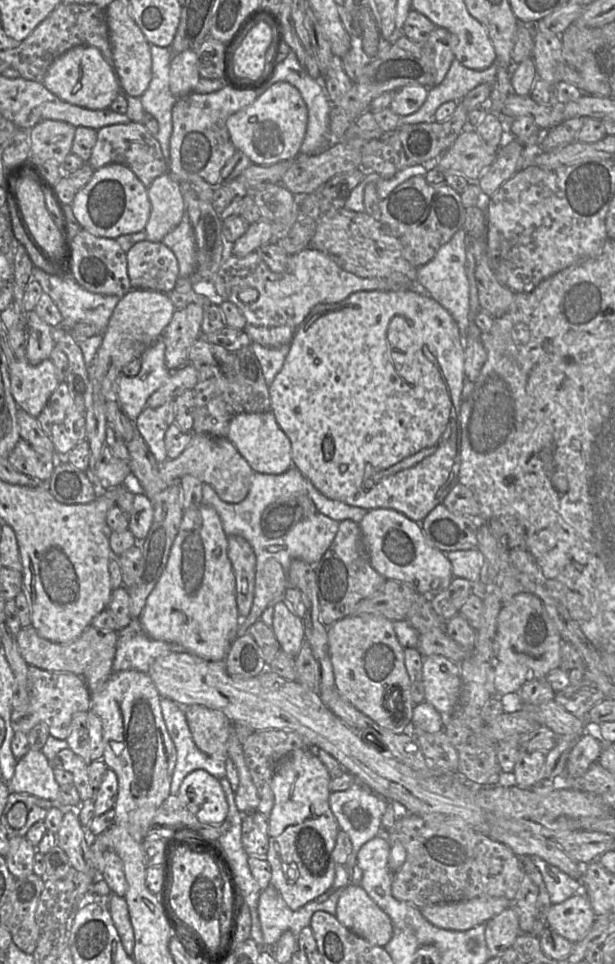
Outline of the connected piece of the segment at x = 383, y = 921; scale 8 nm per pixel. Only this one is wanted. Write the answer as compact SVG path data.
M350 883L344 887L335 916L345 927L373 945L384 947L392 938L389 916L359 885Z

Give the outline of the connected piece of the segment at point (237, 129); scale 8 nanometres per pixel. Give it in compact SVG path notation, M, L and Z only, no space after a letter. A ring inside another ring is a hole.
M284 81L268 87L252 104L231 115L226 122L236 150L246 154L251 163L257 165L292 160L301 154L307 124L308 110L299 90Z

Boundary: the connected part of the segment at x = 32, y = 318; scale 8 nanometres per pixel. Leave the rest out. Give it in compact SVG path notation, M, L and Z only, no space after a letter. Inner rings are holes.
M34 311L26 312L28 324L28 340L26 358L31 365L38 365L50 358L55 347L53 327L42 320Z

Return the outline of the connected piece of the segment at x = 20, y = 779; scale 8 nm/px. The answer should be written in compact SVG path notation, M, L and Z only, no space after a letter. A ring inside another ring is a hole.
M30 749L17 760L12 778L6 782L10 793L24 793L56 801L60 786L54 777L54 767L39 750Z

